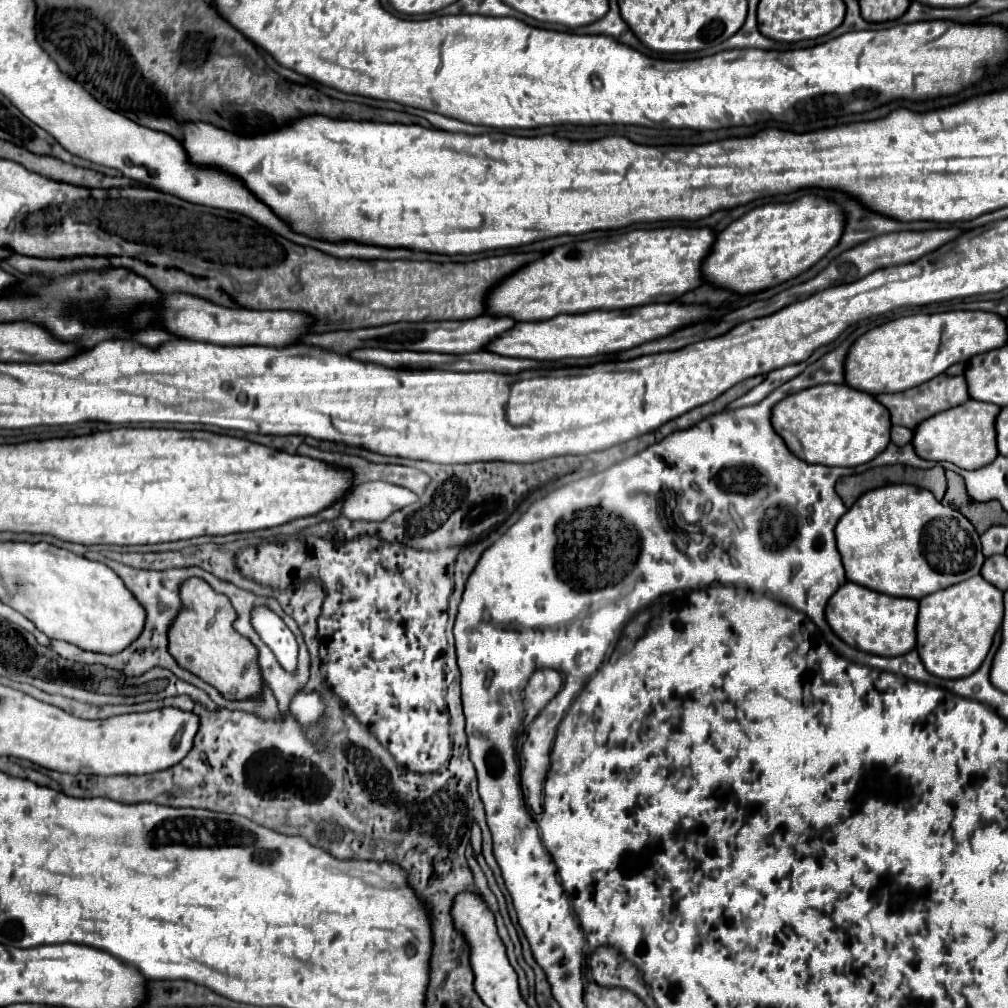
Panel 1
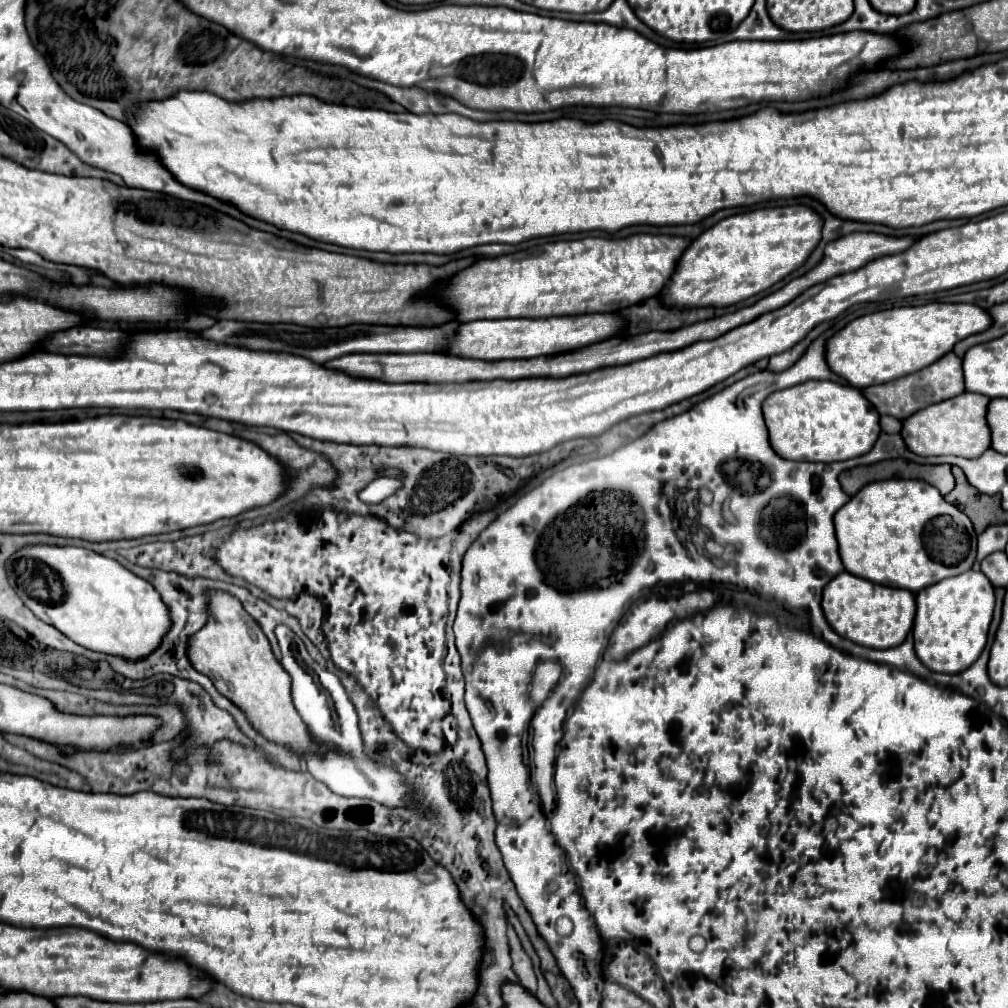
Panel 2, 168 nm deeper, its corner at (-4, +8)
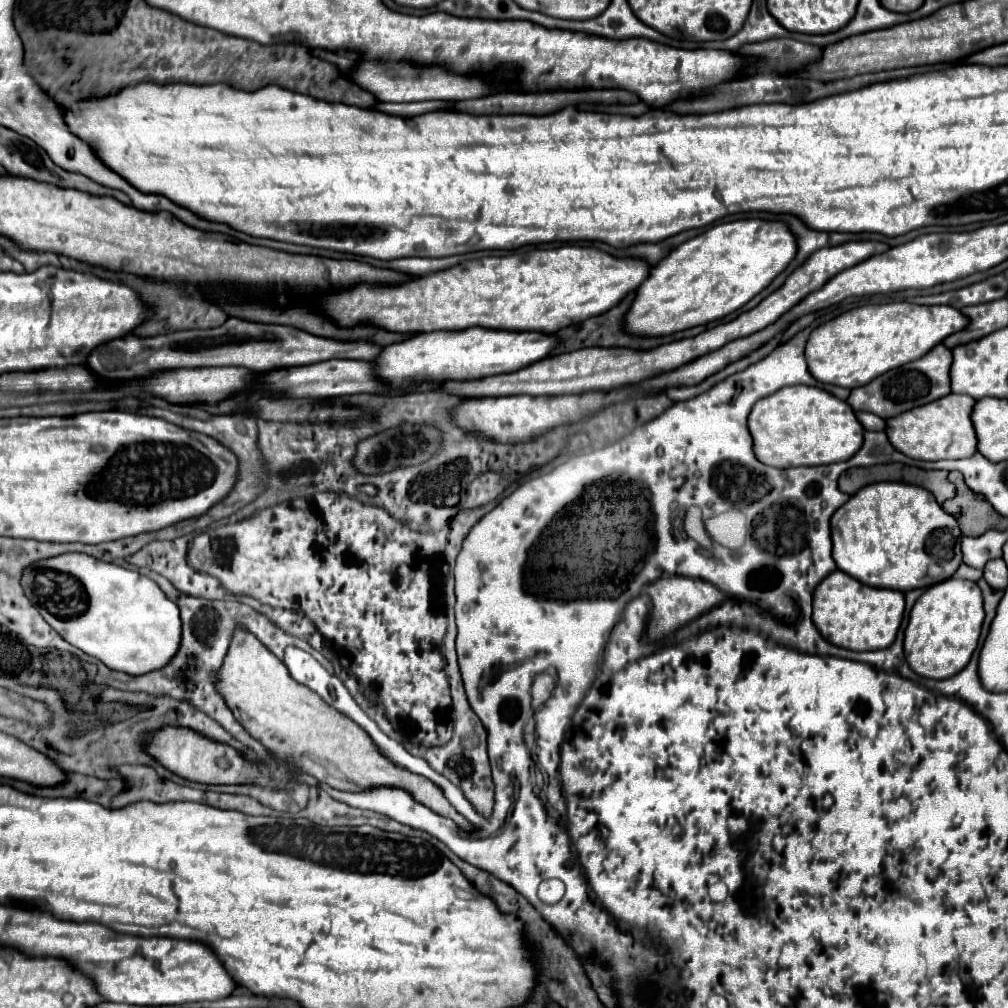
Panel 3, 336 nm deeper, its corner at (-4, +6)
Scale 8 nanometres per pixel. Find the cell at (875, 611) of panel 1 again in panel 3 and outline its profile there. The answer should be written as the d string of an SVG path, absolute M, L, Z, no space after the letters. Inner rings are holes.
M836 570L828 574L814 592L814 614L812 620L820 634L842 648L864 652L876 648L888 648L902 624L904 616L904 594L888 588L866 586L852 576Z

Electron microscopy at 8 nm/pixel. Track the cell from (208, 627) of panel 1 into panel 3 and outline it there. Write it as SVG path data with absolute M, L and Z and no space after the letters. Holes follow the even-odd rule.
M236 628L230 640L230 648L228 654L216 674L216 690L218 694L224 698L224 702L228 704L228 708L232 710L234 718L244 724L244 728L258 740L264 744L264 748L268 748L272 754L276 754L280 760L286 760L288 764L294 764L298 770L314 776L318 782L326 782L330 778L336 780L350 780L354 782L358 788L368 788L368 786L396 786L396 788L404 788L408 790L418 802L422 802L424 806L432 808L434 812L438 812L440 816L452 818L458 826L462 826L464 830L470 830L466 818L462 818L452 806L450 802L442 796L442 790L432 784L430 780L416 776L404 768L398 768L394 764L390 764L382 754L378 754L376 746L372 744L372 740L366 736L366 732L362 732L360 726L356 726L352 720L346 720L344 716L340 716L338 712L332 712L332 708L328 708L310 688L306 688L304 684L298 684L288 668L284 666L282 660L278 660L252 632L248 632L246 628Z

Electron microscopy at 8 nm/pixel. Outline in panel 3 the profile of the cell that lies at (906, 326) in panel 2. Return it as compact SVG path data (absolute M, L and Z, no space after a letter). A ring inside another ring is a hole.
M892 302L882 306L860 306L850 312L840 314L838 318L818 326L808 340L806 346L806 360L812 376L822 384L836 384L844 388L858 388L874 378L882 376L888 370L900 368L908 362L914 362L928 354L934 346L942 344L944 338L948 338L954 332L960 332L968 328L968 316L964 316L960 310L952 306L918 306L910 302Z

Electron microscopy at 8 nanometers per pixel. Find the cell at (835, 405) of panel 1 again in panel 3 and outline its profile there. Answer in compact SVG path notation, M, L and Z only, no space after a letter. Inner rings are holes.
M786 386L758 400L748 422L758 460L776 468L846 462L864 444L864 426L852 406L818 386Z

